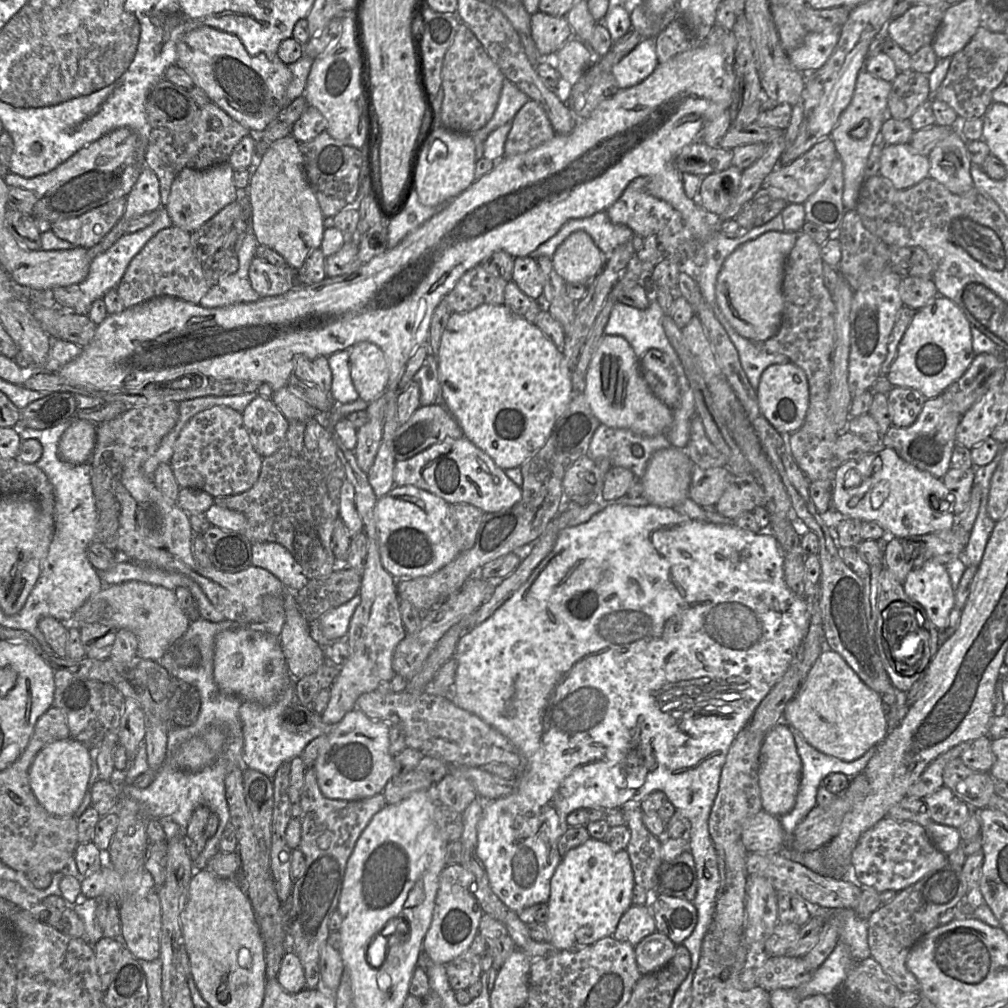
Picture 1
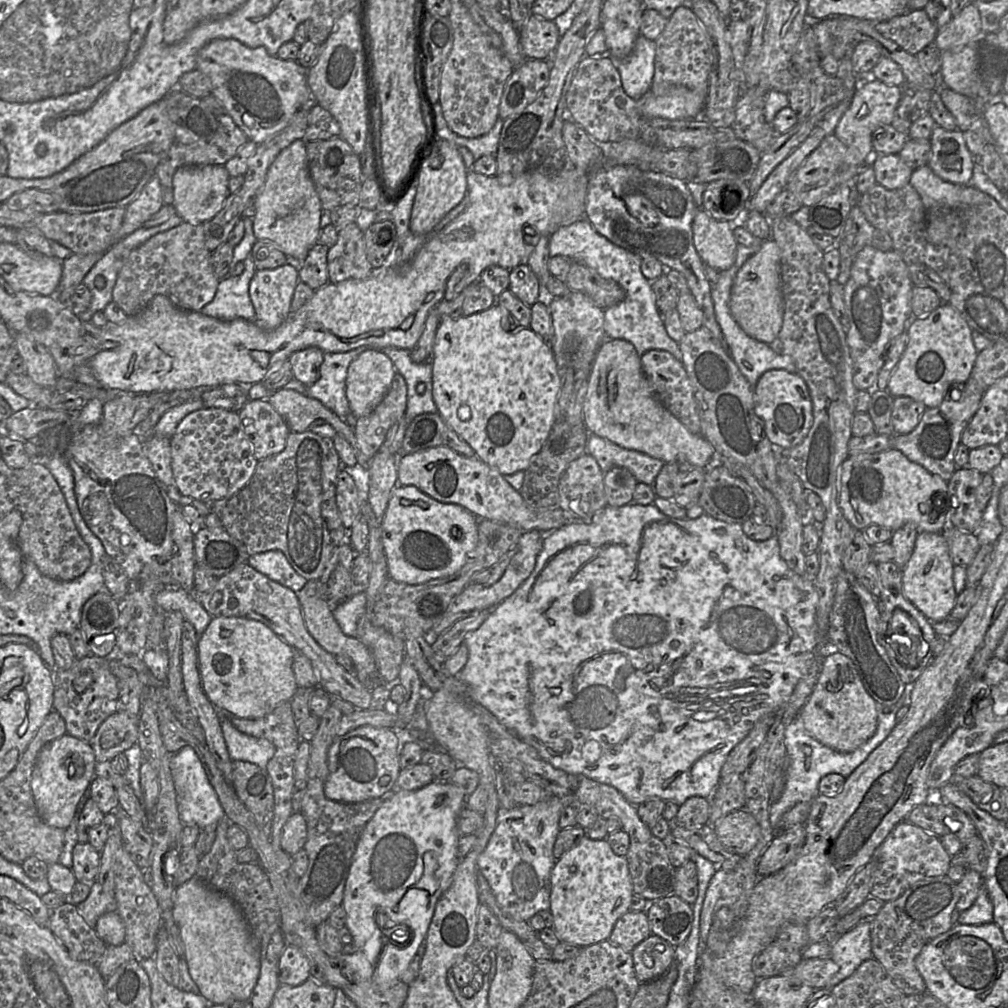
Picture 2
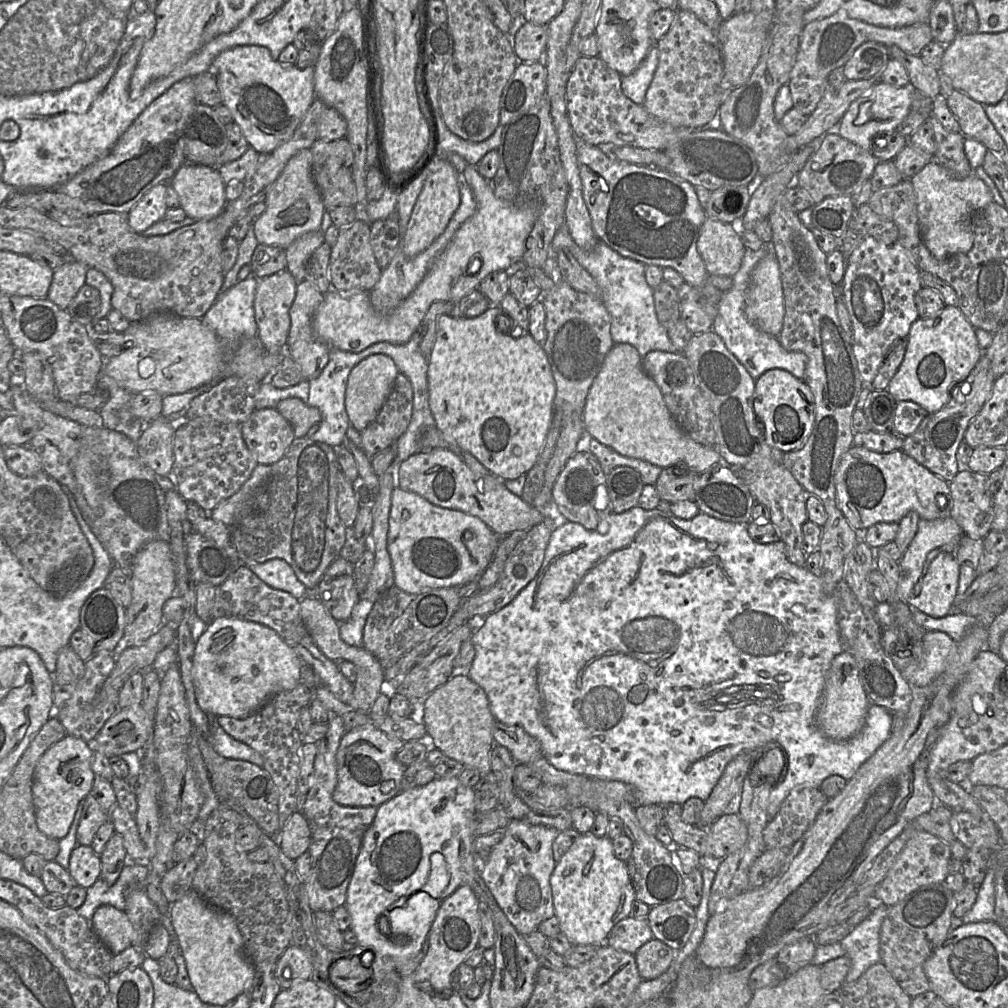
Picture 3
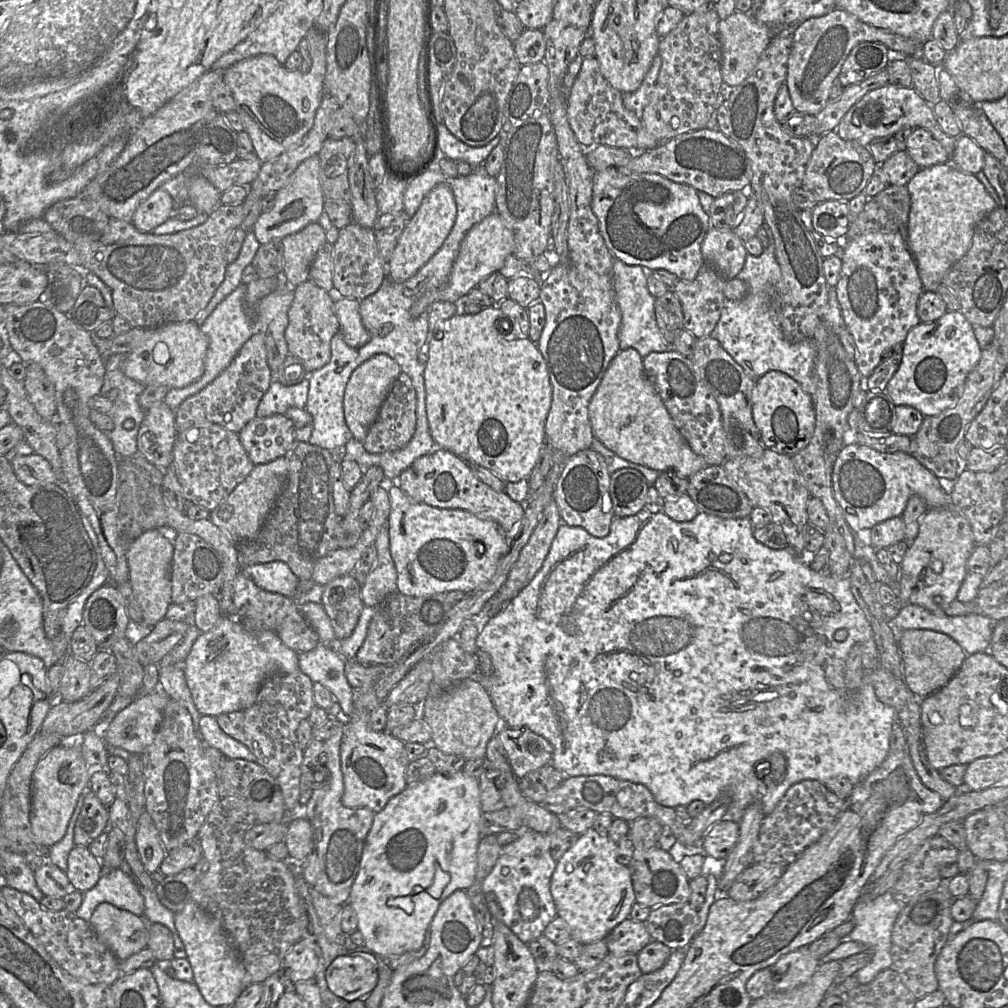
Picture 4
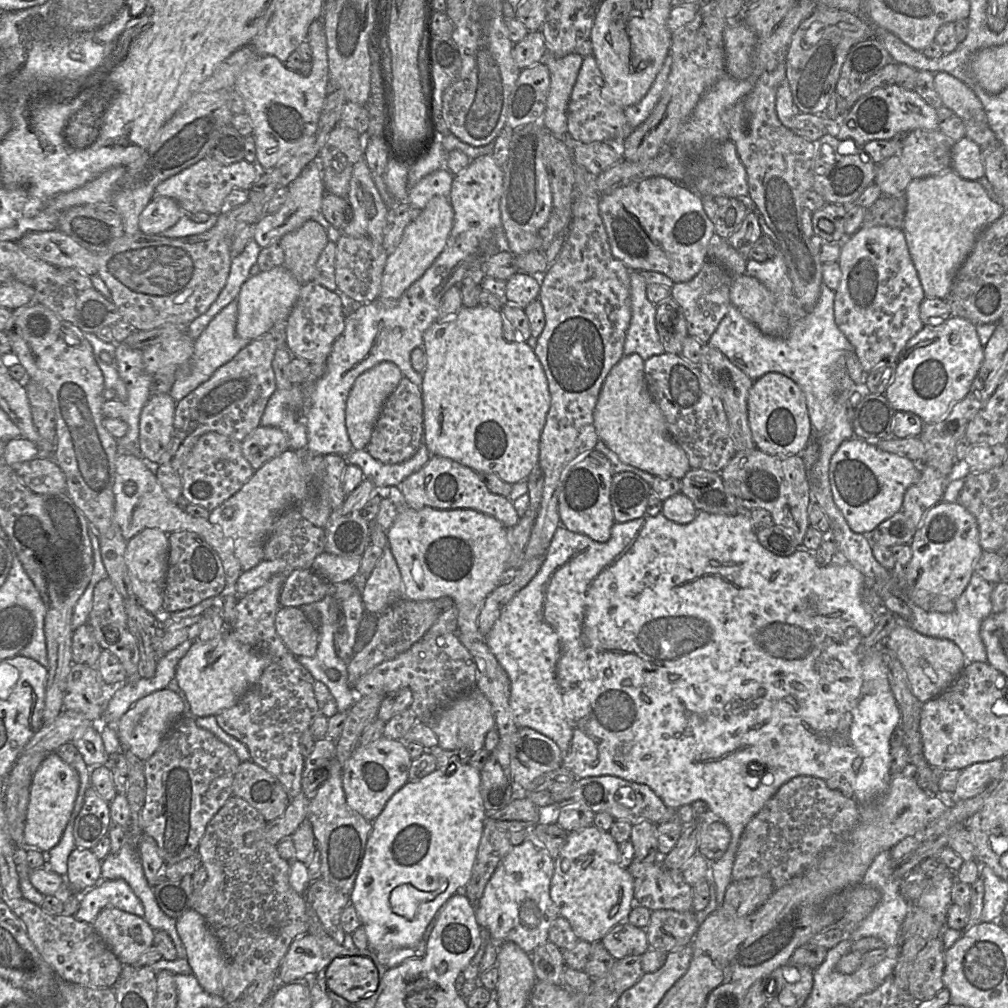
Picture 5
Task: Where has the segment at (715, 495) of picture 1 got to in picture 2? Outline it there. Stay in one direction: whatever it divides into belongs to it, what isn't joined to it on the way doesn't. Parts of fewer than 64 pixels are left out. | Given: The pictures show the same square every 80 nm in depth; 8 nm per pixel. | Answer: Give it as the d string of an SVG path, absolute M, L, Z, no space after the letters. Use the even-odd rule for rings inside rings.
M678 461L665 463L654 482L655 494L687 508L698 503L705 474L706 469L696 467L682 472Z

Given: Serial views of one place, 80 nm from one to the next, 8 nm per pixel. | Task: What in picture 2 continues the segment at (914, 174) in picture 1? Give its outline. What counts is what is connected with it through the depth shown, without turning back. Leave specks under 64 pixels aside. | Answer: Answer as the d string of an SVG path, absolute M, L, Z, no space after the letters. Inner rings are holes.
M876 154L871 164L876 182L887 189L898 189L910 182L913 169L898 154Z

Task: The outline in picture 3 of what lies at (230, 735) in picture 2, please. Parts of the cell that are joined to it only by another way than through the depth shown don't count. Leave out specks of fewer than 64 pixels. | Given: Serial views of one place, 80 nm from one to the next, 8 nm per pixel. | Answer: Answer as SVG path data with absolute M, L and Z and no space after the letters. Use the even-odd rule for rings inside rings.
M214 719L209 731L209 742L215 752L226 759L245 760L263 766L263 758L257 751L231 737Z

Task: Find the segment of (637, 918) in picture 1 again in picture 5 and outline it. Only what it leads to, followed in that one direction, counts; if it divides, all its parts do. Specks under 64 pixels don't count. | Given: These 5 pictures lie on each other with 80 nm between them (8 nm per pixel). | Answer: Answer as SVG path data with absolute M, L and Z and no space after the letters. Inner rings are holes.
M627 921L614 926L601 943L615 960L643 955L650 948L646 929L635 927Z

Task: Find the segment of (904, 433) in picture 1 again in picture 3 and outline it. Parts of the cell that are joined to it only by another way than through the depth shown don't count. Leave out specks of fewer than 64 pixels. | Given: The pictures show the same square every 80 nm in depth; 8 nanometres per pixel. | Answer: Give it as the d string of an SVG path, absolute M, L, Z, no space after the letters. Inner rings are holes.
M983 354L965 381L953 388L950 401L939 411L928 413L914 433L903 437L901 450L950 483L960 470L956 458L957 449L964 441L964 434L969 423L989 399L996 378L991 370L989 358Z

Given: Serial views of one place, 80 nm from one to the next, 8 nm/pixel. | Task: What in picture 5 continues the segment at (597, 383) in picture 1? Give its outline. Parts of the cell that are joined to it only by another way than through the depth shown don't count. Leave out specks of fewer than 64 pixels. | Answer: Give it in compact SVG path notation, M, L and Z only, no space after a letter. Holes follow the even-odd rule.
M639 354L623 356L608 373L594 409L600 440L625 464L654 476L681 480L691 469L685 451L670 437L665 418L647 387L644 360Z

